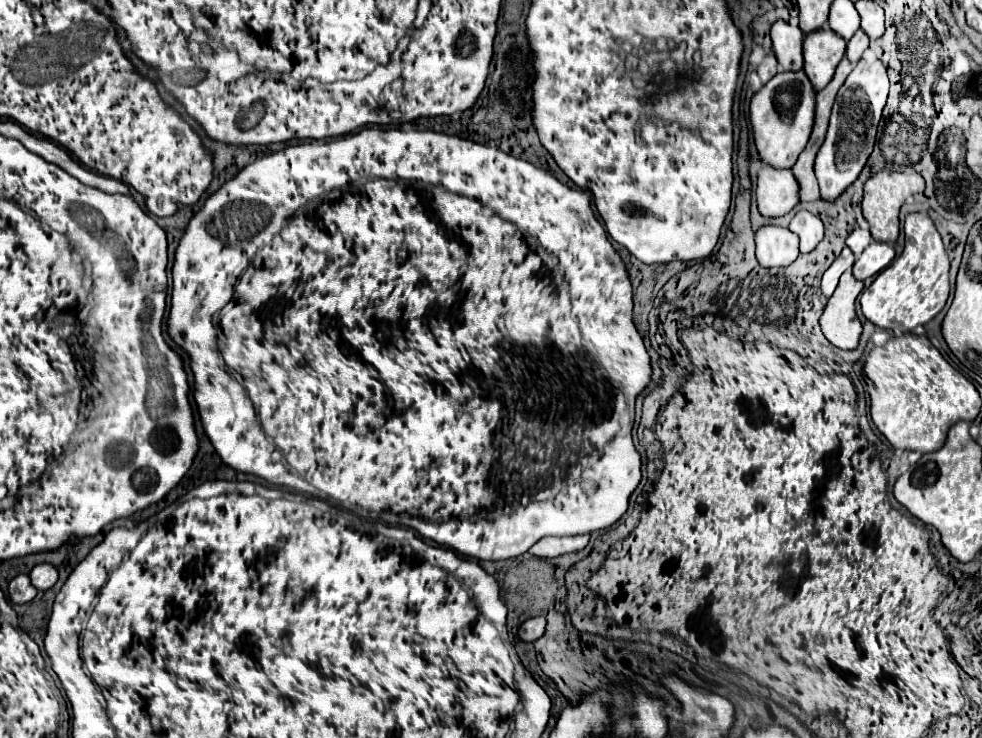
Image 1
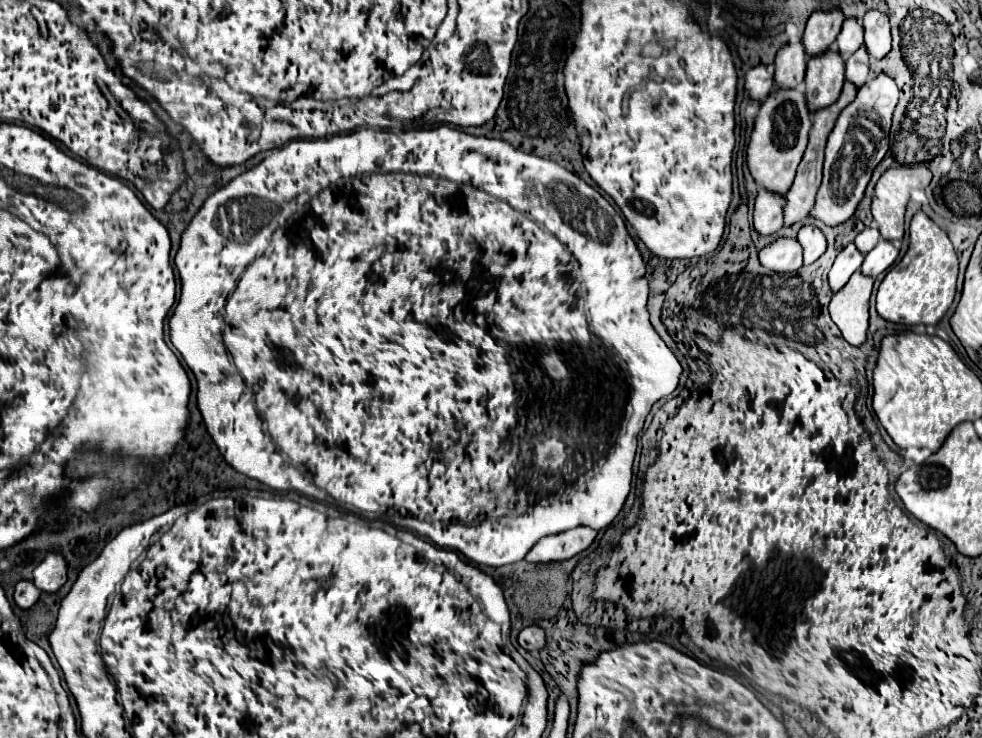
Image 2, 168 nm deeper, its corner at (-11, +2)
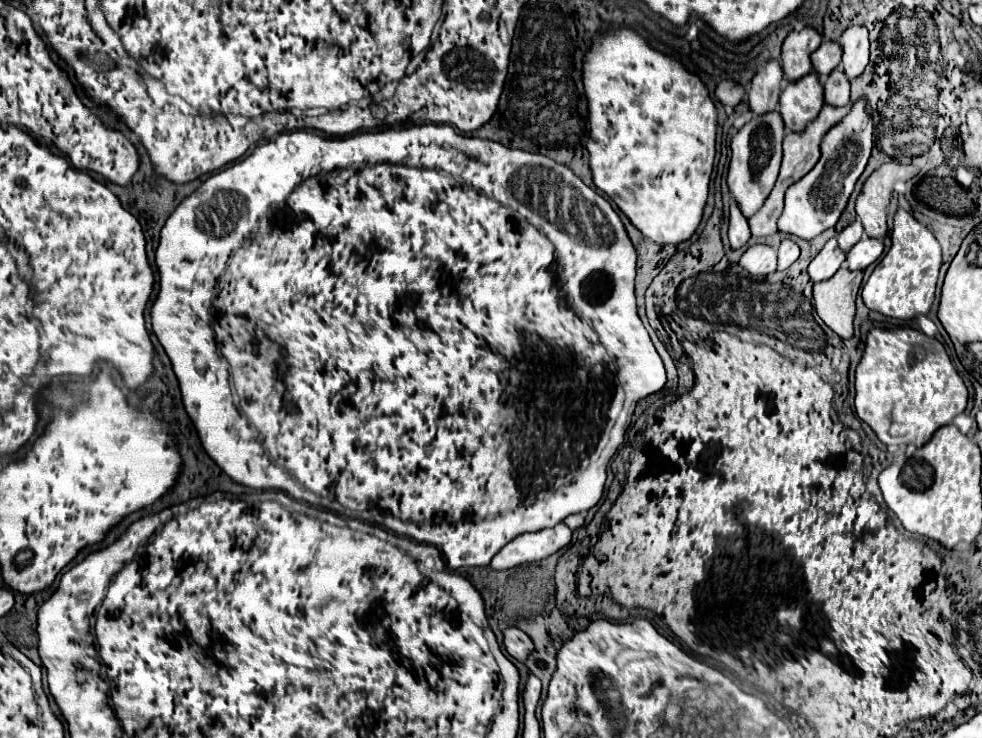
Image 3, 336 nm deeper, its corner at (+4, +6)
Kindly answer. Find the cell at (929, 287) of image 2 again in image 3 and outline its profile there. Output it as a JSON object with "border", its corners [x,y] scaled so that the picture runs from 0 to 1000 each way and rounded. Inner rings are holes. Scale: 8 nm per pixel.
{"border":[[[915,282],[910,293],[909,333],[903,347],[893,358],[883,385],[879,388],[879,409],[885,420],[897,423],[905,431],[928,434],[936,425],[944,425],[950,412],[952,385],[958,363],[958,333],[950,314],[934,301],[924,285]]]}

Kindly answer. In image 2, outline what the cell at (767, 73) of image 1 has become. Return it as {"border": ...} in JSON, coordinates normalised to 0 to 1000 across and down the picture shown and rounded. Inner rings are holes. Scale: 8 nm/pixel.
{"border":[[[772,87],[760,98],[760,122],[762,122],[764,133],[776,138],[786,125],[786,119],[788,119],[786,92]]]}

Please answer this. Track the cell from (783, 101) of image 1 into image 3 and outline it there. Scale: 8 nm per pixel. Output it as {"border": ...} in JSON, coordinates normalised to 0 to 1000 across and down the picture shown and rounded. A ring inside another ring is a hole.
{"border":[[[791,149],[779,157],[767,157],[744,190],[744,220],[740,233],[740,252],[748,274],[755,282],[755,290],[765,295],[779,274],[793,236],[795,222],[795,195],[799,173]]]}

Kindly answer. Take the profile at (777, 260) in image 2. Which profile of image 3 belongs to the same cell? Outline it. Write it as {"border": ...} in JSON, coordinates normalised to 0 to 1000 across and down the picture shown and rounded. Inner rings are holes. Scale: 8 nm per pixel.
{"border":[[[769,331],[759,339],[753,352],[753,360],[767,374],[785,371],[791,366],[791,339],[781,331]]]}

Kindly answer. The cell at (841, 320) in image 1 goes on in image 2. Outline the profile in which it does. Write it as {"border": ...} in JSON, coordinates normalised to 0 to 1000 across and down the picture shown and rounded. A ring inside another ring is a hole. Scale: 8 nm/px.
{"border":[[[872,366],[864,385],[847,401],[843,417],[847,436],[857,450],[857,458],[868,469],[876,469],[882,463],[884,407],[888,398],[888,382],[888,377]]]}

